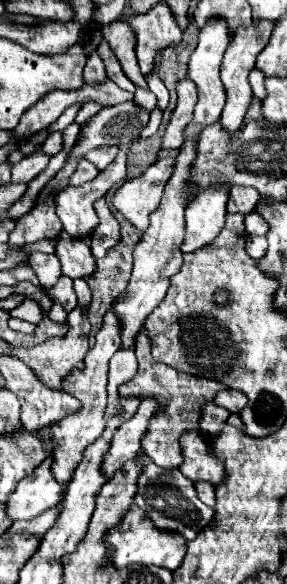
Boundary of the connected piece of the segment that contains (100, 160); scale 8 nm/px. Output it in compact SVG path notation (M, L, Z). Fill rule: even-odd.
M106 146L106 148L94 148L94 152L88 152L86 158L96 164L100 170L104 170L118 154L118 146Z

